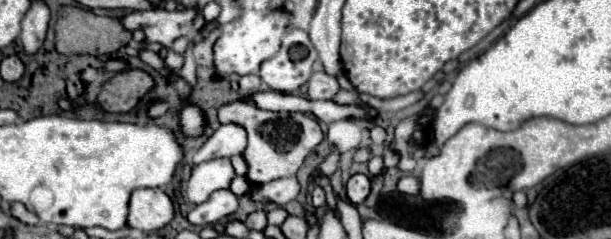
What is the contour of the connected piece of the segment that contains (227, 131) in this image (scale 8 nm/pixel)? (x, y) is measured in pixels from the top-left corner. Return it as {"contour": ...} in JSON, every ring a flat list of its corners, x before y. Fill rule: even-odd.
{"contour":[[222,124,206,142,204,146,194,154,192,164,200,164,206,160,222,158,222,156,234,156,242,154,248,146,248,134,246,128,240,124]]}

